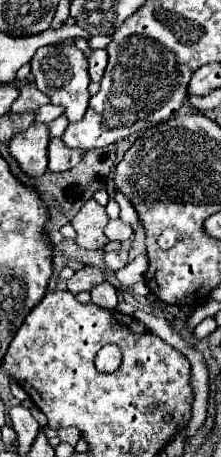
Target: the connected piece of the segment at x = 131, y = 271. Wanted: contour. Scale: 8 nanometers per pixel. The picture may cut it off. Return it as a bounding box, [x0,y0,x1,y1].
[116,254,148,289]

